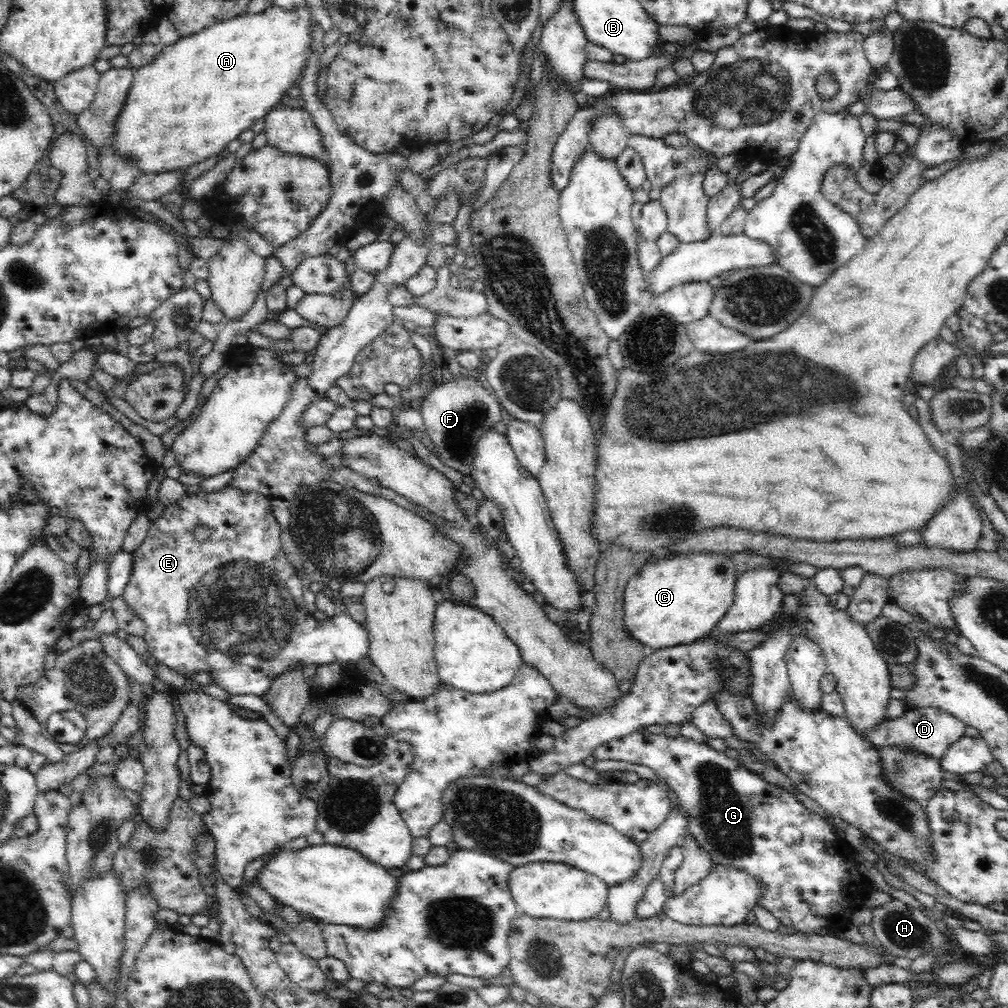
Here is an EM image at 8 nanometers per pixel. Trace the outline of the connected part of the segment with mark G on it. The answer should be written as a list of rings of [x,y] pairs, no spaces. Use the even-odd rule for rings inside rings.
[[[640,730],[598,746],[598,748],[594,749],[594,752],[591,755],[594,756],[596,761],[626,760],[626,762],[631,762],[632,764],[648,766],[648,768],[657,772],[659,778],[663,778],[669,788],[674,791],[676,796],[678,796],[680,806],[684,807],[686,815],[688,815],[688,818],[686,818],[685,834],[690,835],[690,837],[697,842],[697,845],[710,855],[710,858],[713,859],[713,865],[734,868],[735,870],[754,876],[761,889],[761,898],[757,899],[756,905],[760,905],[770,911],[780,921],[780,924],[783,924],[784,926],[794,926],[799,933],[816,933],[816,930],[820,930],[820,928],[828,928],[828,926],[832,926],[832,924],[838,924],[838,926],[844,925],[849,922],[850,916],[854,914],[858,908],[865,906],[867,898],[872,890],[875,889],[874,885],[869,882],[862,867],[858,866],[852,857],[852,847],[846,840],[842,840],[834,827],[826,823],[820,815],[810,811],[807,807],[804,807],[804,805],[802,805],[797,799],[796,795],[790,790],[769,783],[755,772],[752,772],[749,768],[745,767],[740,760],[733,759],[724,753],[712,749],[710,745],[700,745],[692,740],[680,737],[680,735],[676,738],[668,738],[664,734],[643,734],[642,730]],[[790,826],[796,828],[798,832],[796,832],[796,838],[788,838],[788,844],[786,844],[784,838],[781,838],[780,836],[782,836],[782,830],[784,830],[784,828],[790,828]]]

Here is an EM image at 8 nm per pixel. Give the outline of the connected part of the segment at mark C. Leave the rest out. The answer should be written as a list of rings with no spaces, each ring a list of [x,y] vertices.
[[[728,554],[667,555],[654,563],[646,562],[625,586],[622,625],[649,652],[690,644],[713,630],[733,605],[737,577]]]

